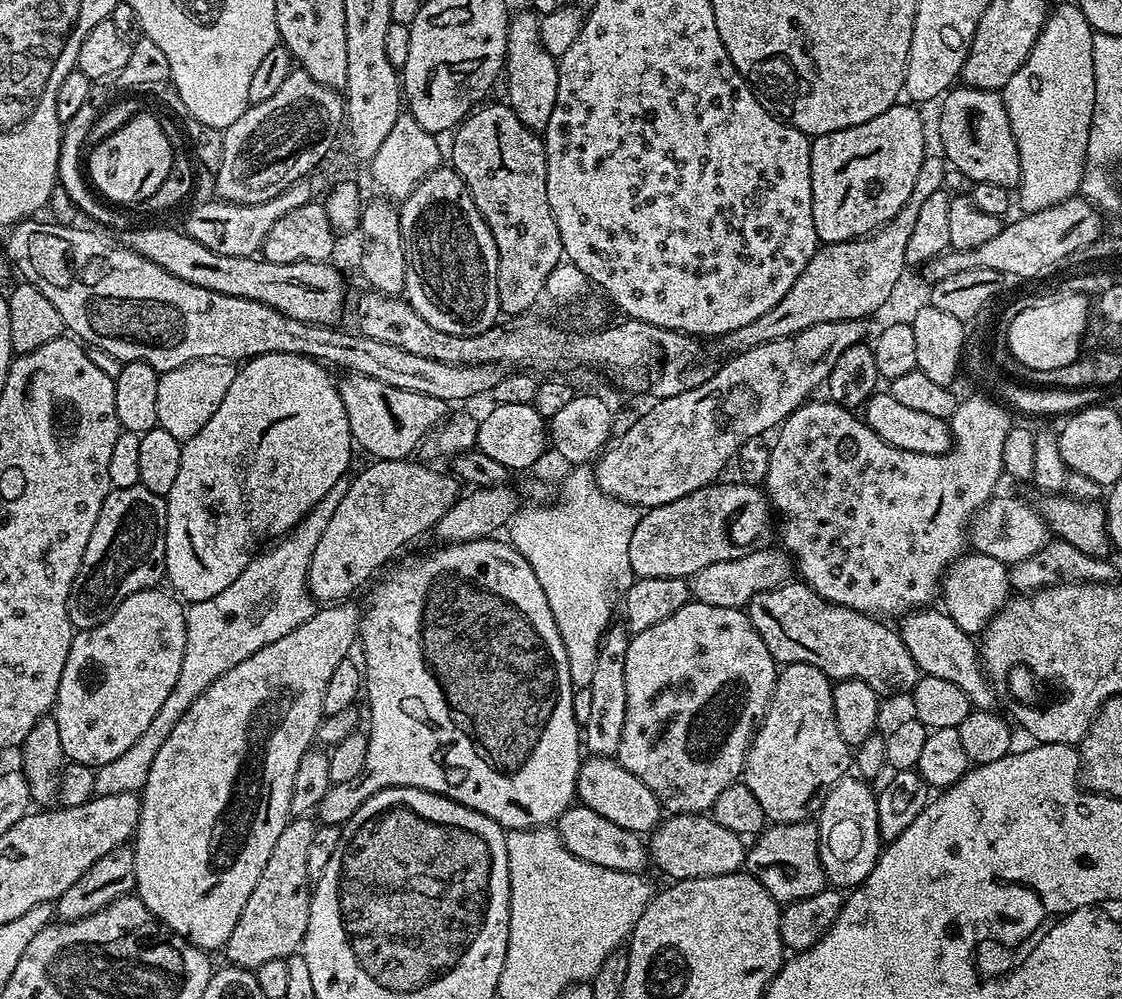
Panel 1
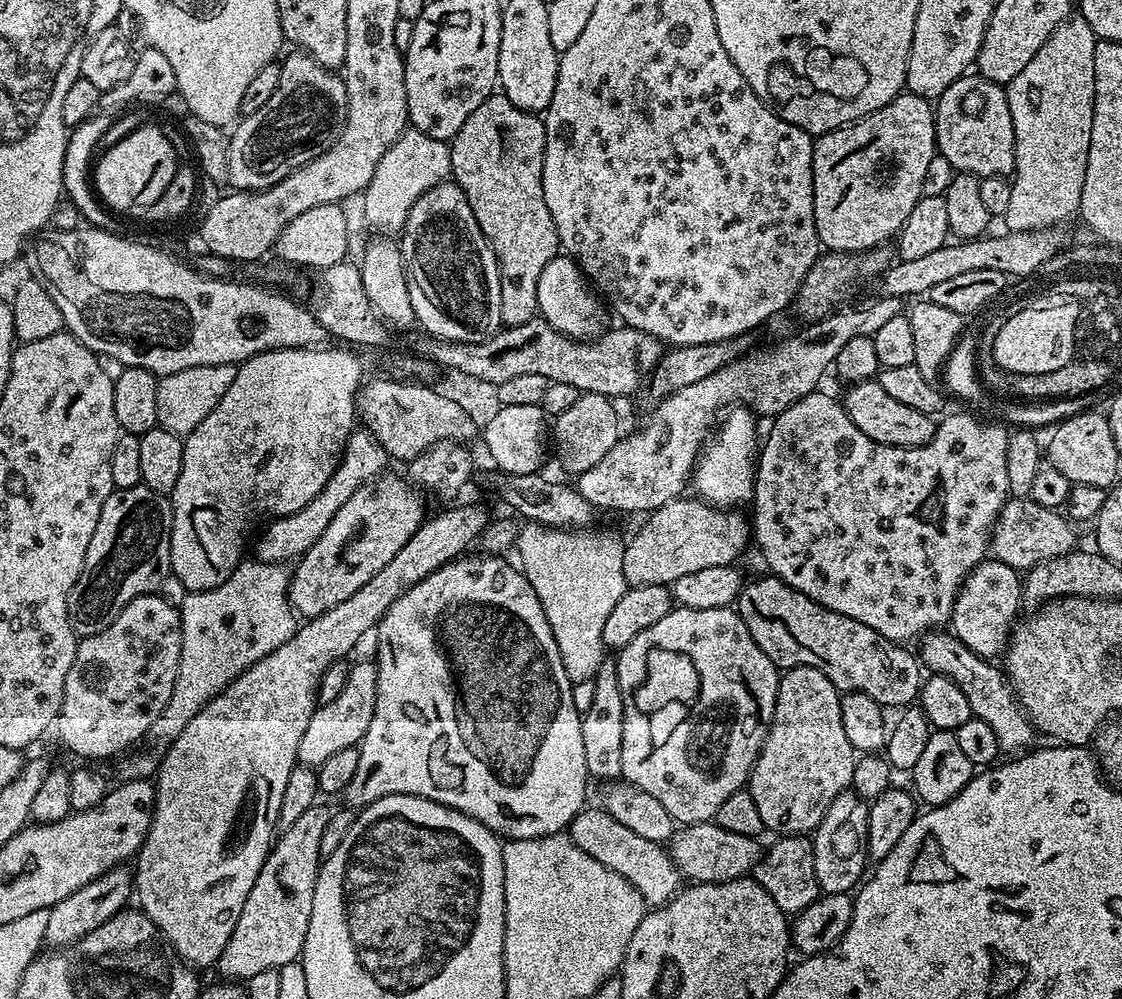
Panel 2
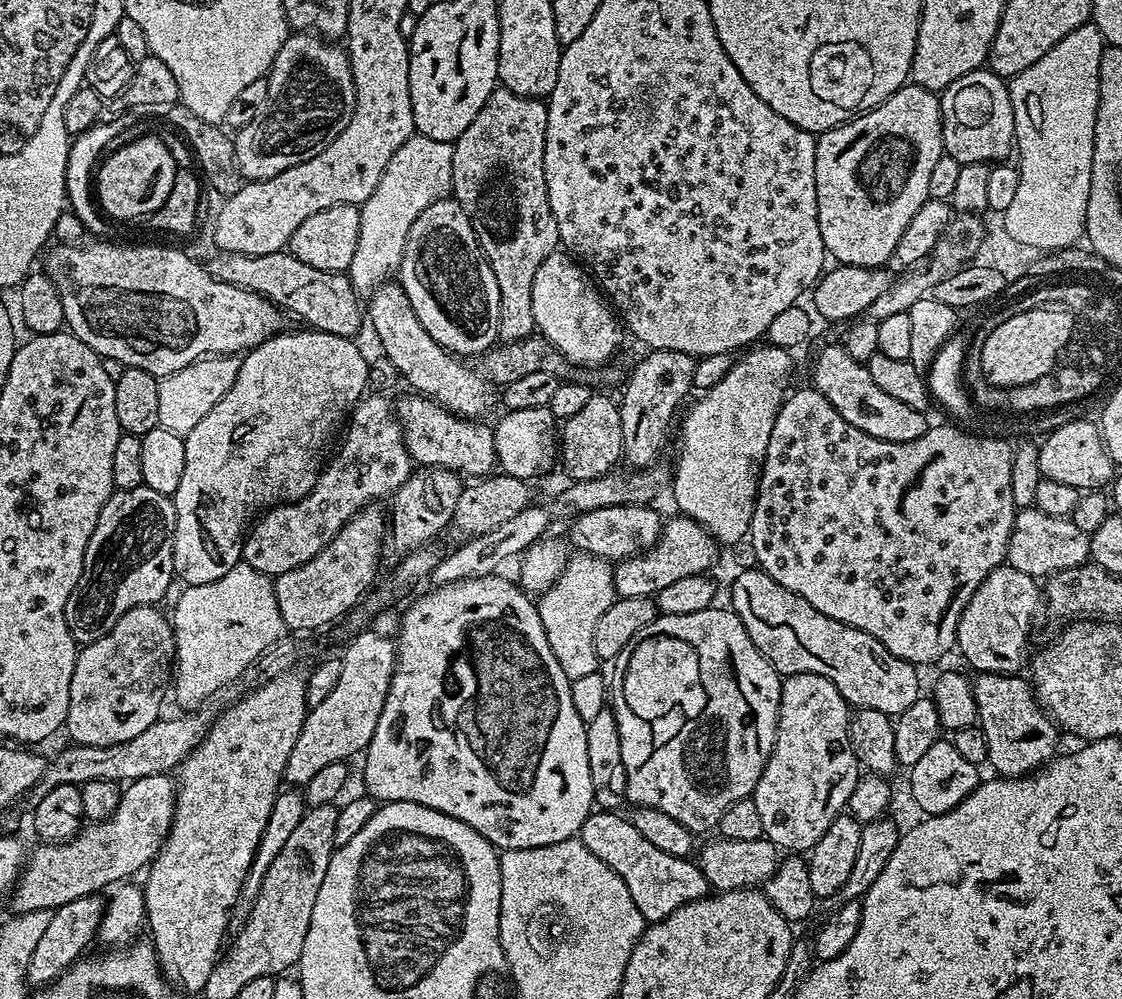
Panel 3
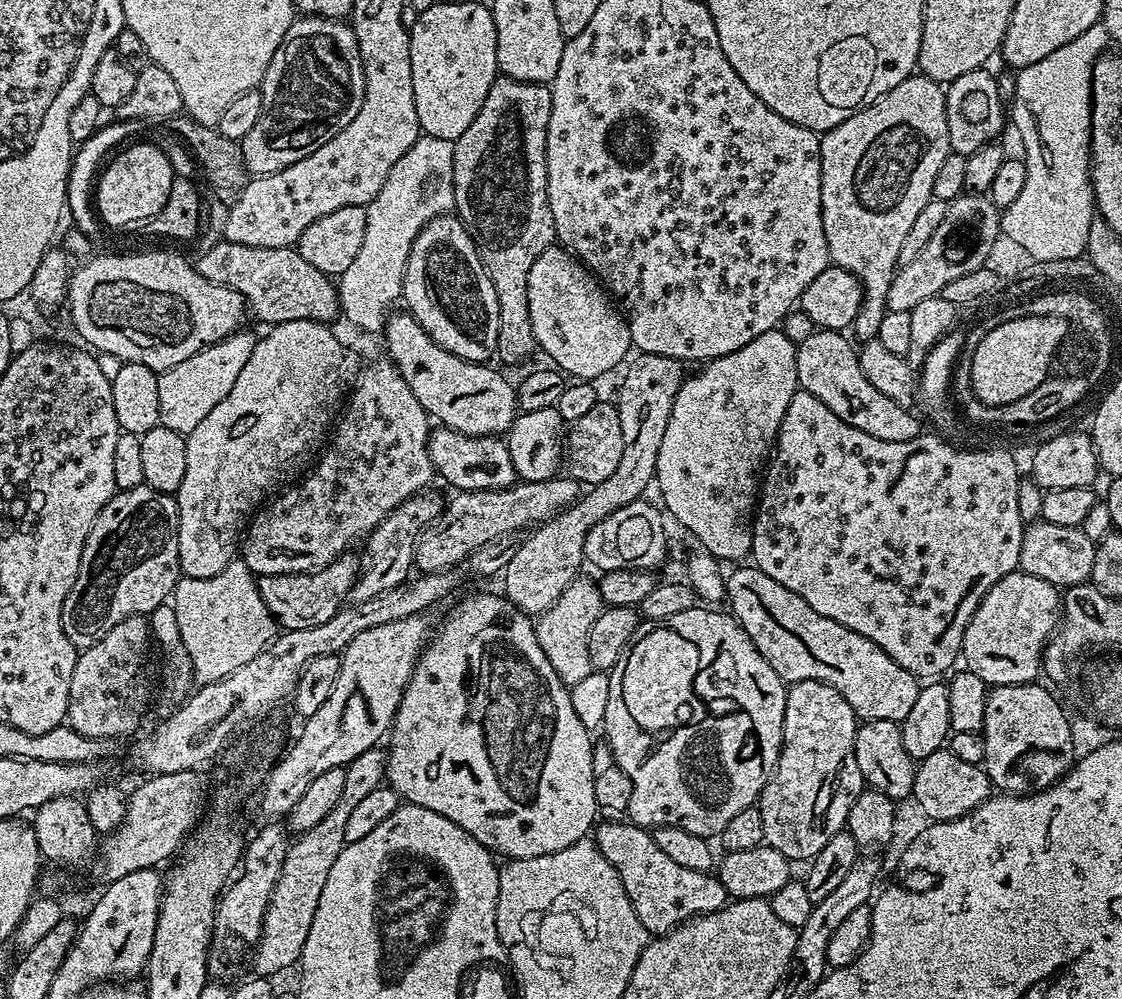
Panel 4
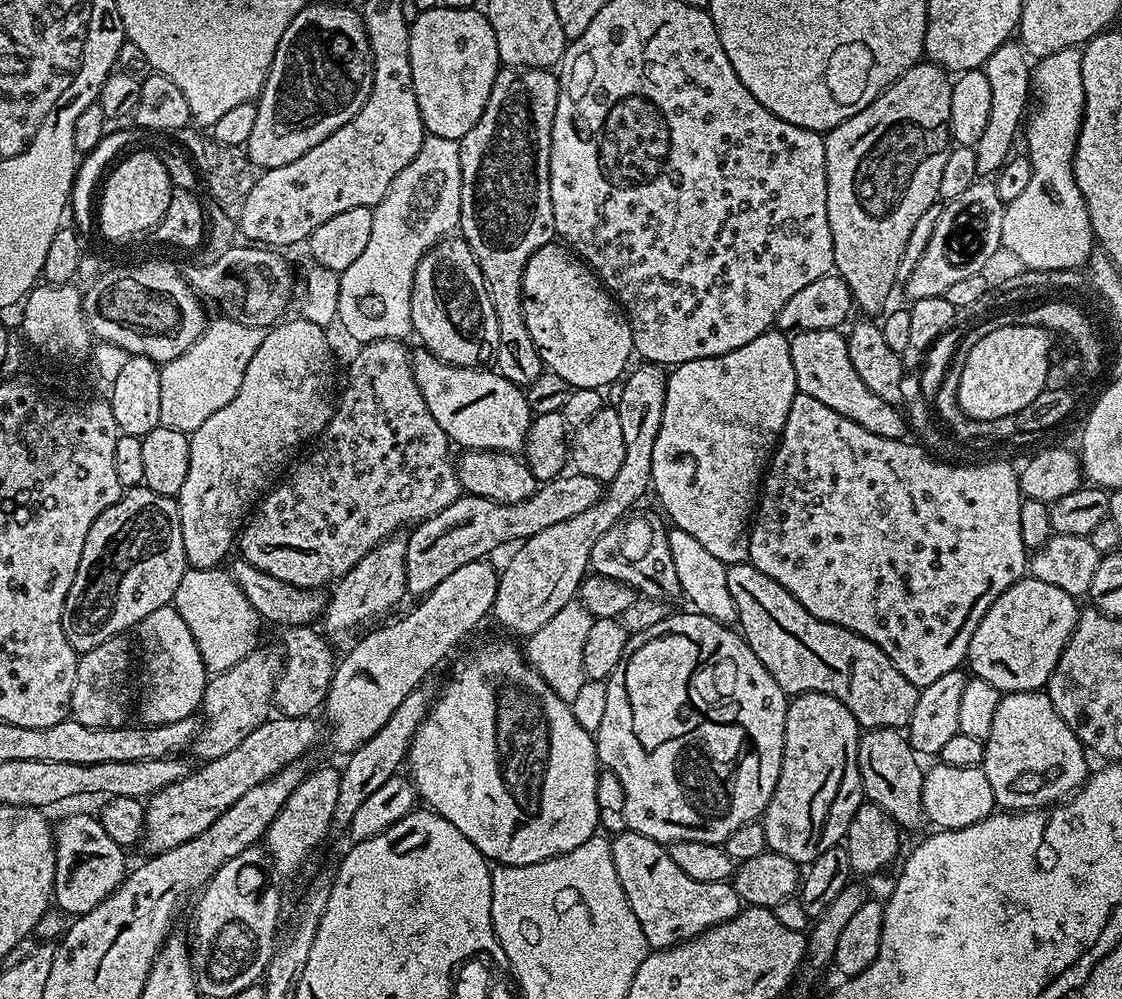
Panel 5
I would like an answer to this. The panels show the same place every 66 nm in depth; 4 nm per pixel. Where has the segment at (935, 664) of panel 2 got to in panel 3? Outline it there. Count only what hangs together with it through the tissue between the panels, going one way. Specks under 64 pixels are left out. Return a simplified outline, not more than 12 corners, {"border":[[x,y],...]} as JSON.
{"border":[[1023,675],[972,680],[987,763],[1026,776],[1057,755],[1058,725]]}

